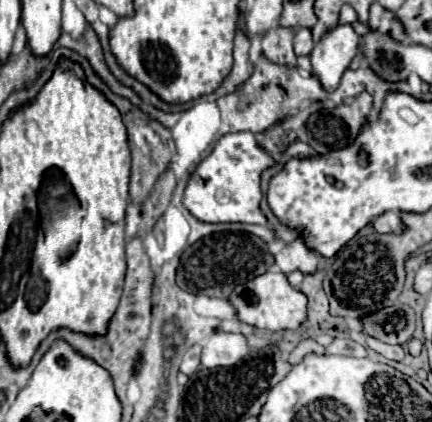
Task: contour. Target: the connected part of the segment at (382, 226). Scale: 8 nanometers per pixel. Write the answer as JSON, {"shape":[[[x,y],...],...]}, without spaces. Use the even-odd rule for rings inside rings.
{"shape":[[[387,211],[385,215],[379,215],[375,221],[373,221],[373,229],[377,233],[401,233],[401,219],[397,213],[393,211]]]}

